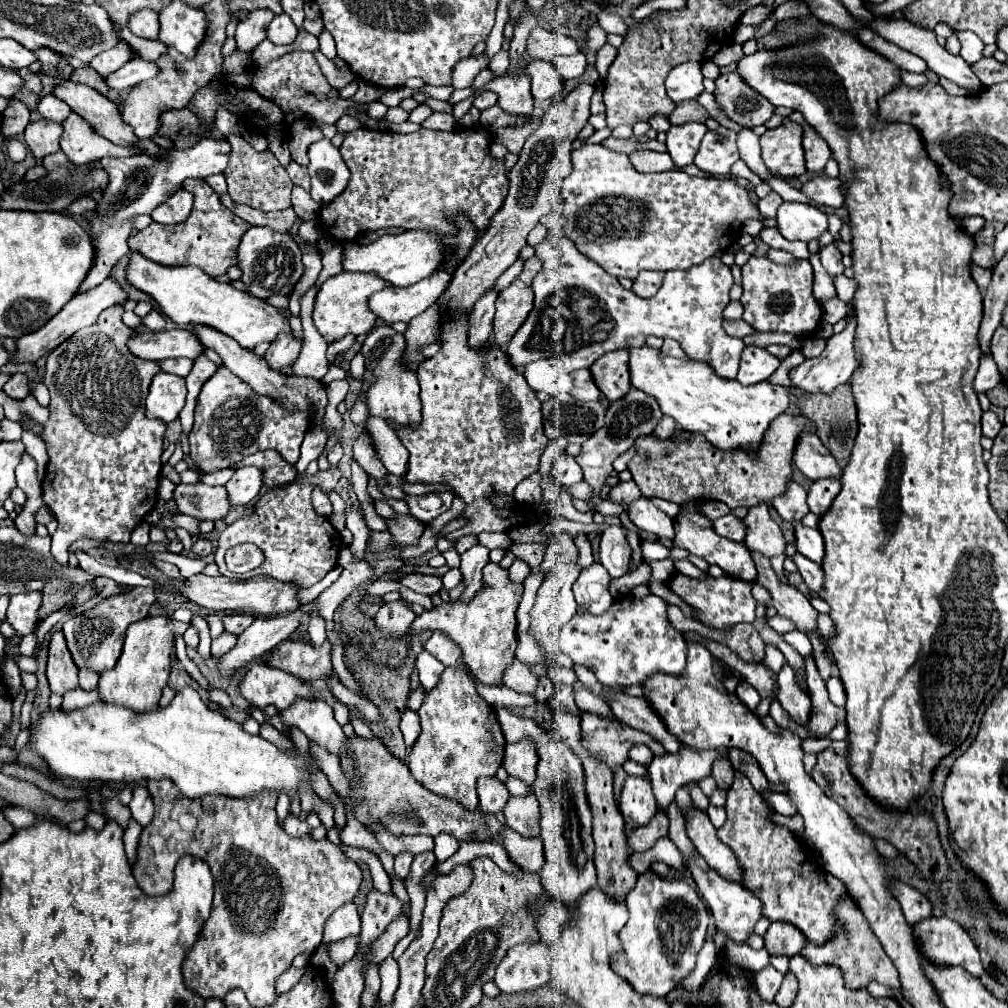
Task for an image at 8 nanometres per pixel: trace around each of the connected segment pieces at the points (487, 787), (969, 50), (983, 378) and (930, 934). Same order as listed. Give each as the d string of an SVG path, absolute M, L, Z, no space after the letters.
M482 776L478 778L478 806L482 812L486 814L494 814L494 812L502 812L506 800L508 800L508 790L506 786L496 778L496 776Z
M956 32L958 38L960 38L960 44L962 44L962 50L960 50L960 56L968 62L968 64L974 64L982 58L982 50L984 50L984 42L972 34L972 32Z
M986 352L986 354L982 354L982 364L980 364L974 388L976 388L976 392L986 392L986 390L992 390L998 382L1000 382L998 366L994 364L992 352Z
M948 916L920 920L914 924L914 932L920 938L924 956L934 964L962 966L976 978L984 972L976 944L968 932Z

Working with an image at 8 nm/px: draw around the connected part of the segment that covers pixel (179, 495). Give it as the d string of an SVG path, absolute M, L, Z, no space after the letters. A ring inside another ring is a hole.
M204 482L178 484L174 490L174 500L182 514L190 514L200 520L220 520L232 508L224 486L212 488Z

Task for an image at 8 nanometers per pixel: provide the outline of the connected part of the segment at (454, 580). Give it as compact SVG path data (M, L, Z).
M453 568L450 569L443 577L442 577L442 583L443 587L446 588L446 590L450 591L462 580L462 574L460 572L459 568Z

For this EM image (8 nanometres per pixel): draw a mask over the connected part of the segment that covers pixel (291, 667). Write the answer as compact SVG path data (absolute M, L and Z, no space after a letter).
M290 638L274 648L268 664L304 680L330 676L334 674L332 644L326 640L322 646L314 646L308 640Z

